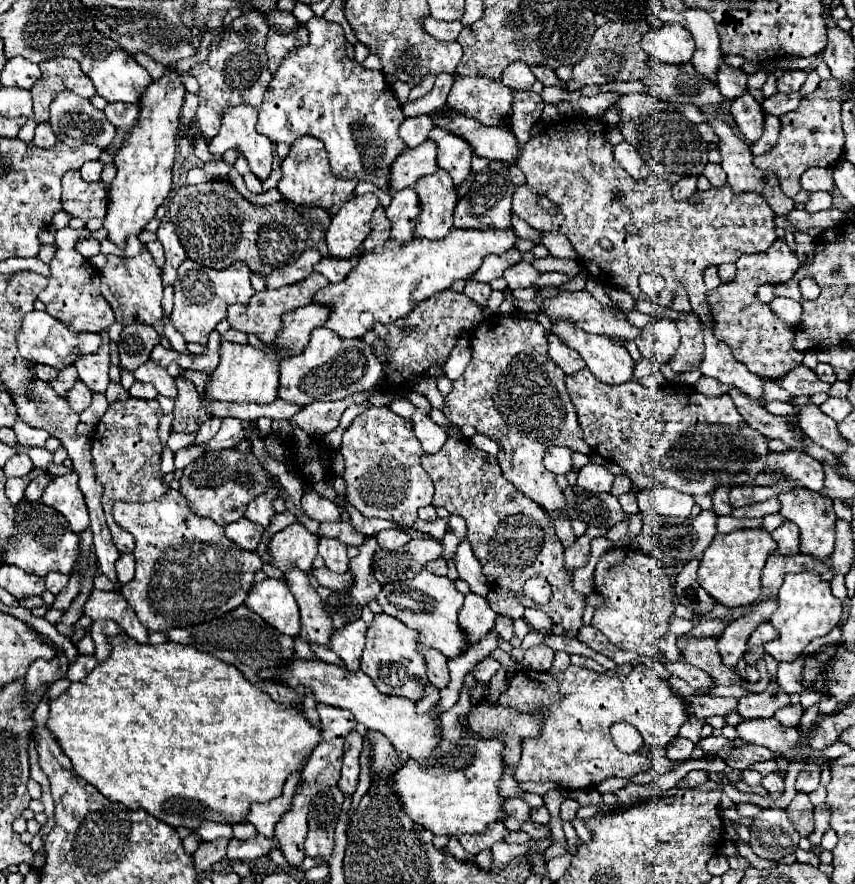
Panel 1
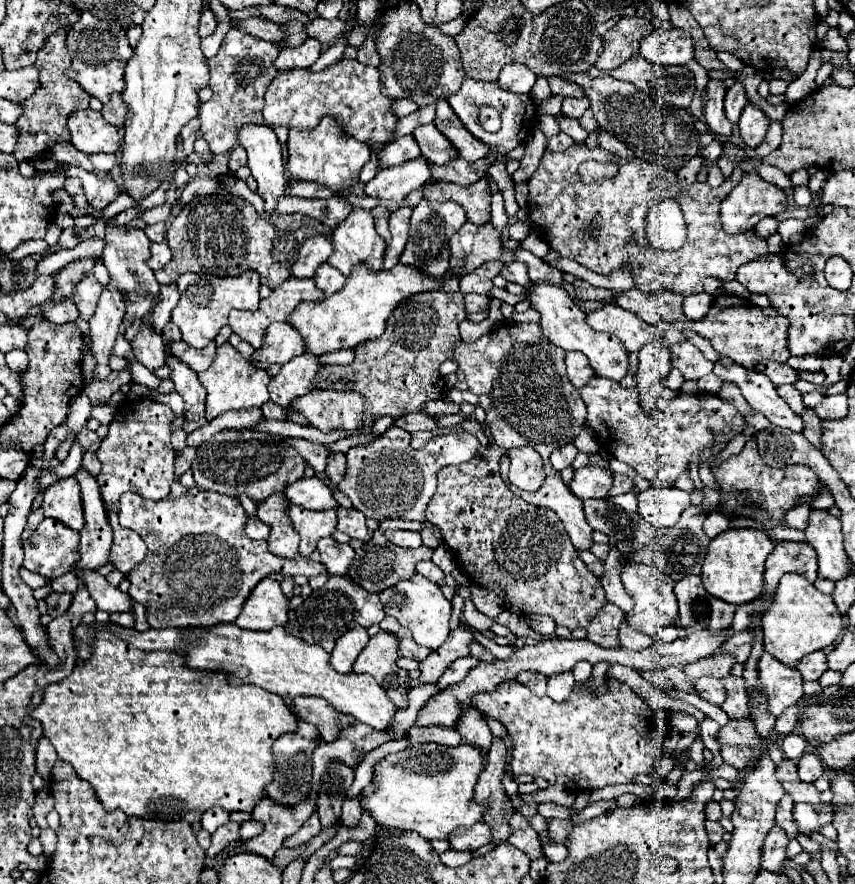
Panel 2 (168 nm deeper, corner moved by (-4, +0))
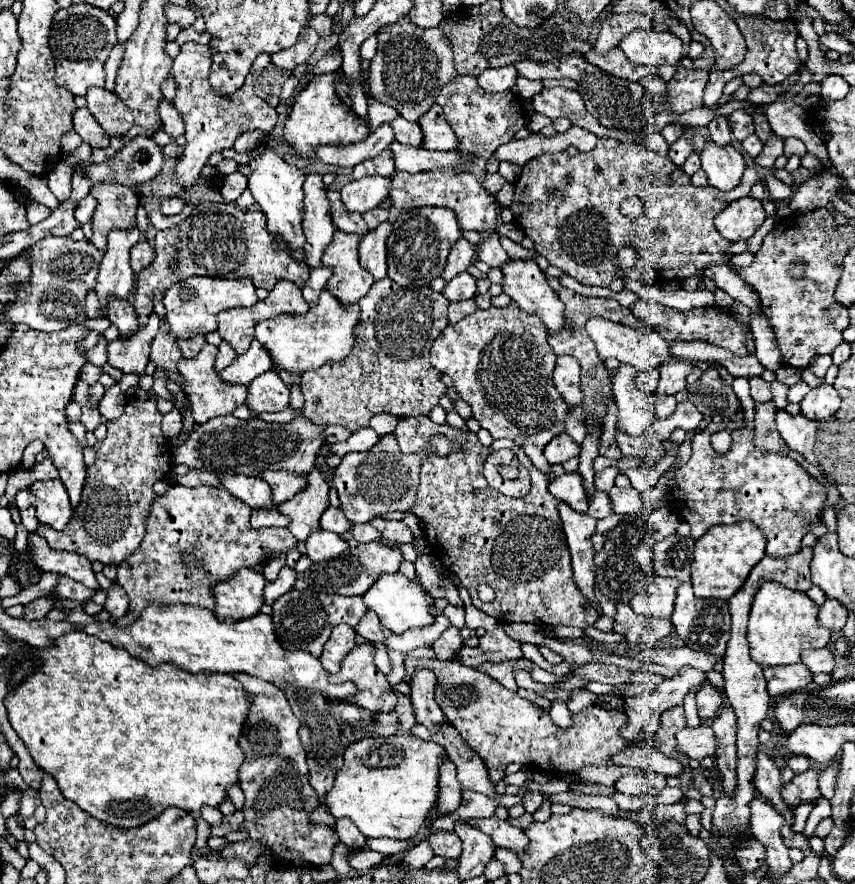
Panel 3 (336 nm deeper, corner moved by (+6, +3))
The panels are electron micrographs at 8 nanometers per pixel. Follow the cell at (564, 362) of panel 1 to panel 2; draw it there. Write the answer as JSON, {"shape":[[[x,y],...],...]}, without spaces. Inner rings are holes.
{"shape":[[[566,352],[566,370],[568,378],[576,388],[582,388],[594,374],[588,364],[588,358],[582,352]]]}

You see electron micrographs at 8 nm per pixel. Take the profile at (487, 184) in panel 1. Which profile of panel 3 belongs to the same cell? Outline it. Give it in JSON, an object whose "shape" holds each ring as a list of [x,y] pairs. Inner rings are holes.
{"shape":[[[462,237],[462,239],[452,247],[452,251],[450,251],[446,269],[442,271],[442,279],[444,279],[444,281],[450,281],[450,279],[456,277],[458,273],[466,271],[466,267],[472,265],[472,259],[474,259],[474,245],[468,243],[468,241]]]}

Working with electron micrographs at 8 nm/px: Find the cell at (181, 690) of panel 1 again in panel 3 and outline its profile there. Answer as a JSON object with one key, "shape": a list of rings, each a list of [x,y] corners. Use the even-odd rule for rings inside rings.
{"shape":[[[70,631],[62,637],[58,637],[54,641],[54,645],[48,649],[30,647],[28,655],[30,655],[30,659],[36,661],[36,667],[32,673],[28,673],[24,677],[24,681],[20,681],[4,697],[8,721],[12,723],[14,731],[24,741],[24,745],[28,747],[36,765],[44,773],[50,773],[56,779],[62,795],[66,799],[70,799],[72,803],[76,803],[86,813],[90,813],[92,817],[96,817],[98,821],[114,825],[114,827],[140,827],[140,825],[148,823],[150,819],[158,817],[166,807],[180,807],[184,811],[196,811],[202,805],[218,807],[218,803],[222,803],[226,797],[226,787],[232,783],[238,783],[238,769],[244,761],[244,753],[238,745],[238,739],[242,735],[242,725],[248,715],[248,697],[246,697],[244,689],[240,687],[240,681],[236,681],[234,677],[224,677],[224,673],[218,673],[218,675],[188,673],[172,663],[150,667],[144,661],[130,657],[128,651],[114,649],[110,643],[104,643],[98,637],[88,635],[84,631]]]}

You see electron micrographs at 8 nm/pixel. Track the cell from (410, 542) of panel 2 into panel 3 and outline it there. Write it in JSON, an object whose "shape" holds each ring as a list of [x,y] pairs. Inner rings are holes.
{"shape":[[[374,517],[370,523],[382,533],[384,539],[398,541],[398,543],[412,543],[412,539],[414,539],[410,529],[402,521],[390,521],[384,517]]]}

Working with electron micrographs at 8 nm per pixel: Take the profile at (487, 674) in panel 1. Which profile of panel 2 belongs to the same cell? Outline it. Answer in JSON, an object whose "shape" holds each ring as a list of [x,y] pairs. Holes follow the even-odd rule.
{"shape":[[[472,644],[472,654],[480,660],[480,662],[498,662],[498,658],[490,652],[490,650],[486,650],[482,644]]]}

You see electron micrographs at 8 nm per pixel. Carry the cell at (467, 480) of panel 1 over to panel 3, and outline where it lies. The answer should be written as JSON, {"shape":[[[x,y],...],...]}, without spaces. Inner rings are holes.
{"shape":[[[406,417],[400,419],[396,431],[394,431],[400,451],[402,453],[420,453],[426,451],[428,439],[434,435],[448,437],[450,441],[460,441],[462,449],[450,455],[436,455],[428,453],[422,459],[420,467],[420,483],[418,483],[418,493],[416,501],[412,505],[412,513],[422,521],[424,525],[424,537],[428,541],[428,547],[432,549],[430,553],[442,561],[442,565],[454,573],[460,583],[470,591],[472,605],[480,611],[484,611],[490,617],[496,617],[500,621],[518,621],[518,623],[534,623],[534,625],[572,625],[572,627],[592,627],[598,619],[596,609],[584,599],[584,595],[578,591],[572,579],[572,567],[570,567],[570,553],[568,545],[562,533],[562,521],[558,515],[558,501],[548,493],[548,483],[550,475],[540,473],[536,467],[532,467],[534,477],[532,477],[532,489],[528,495],[520,499],[504,497],[496,489],[492,489],[482,473],[482,465],[486,457],[492,451],[498,451],[506,447],[506,439],[494,441],[490,447],[482,447],[478,437],[474,433],[458,431],[448,425],[436,425],[430,421],[430,417]],[[480,583],[486,583],[494,589],[496,599],[492,603],[482,603],[478,599],[476,587]]]}

